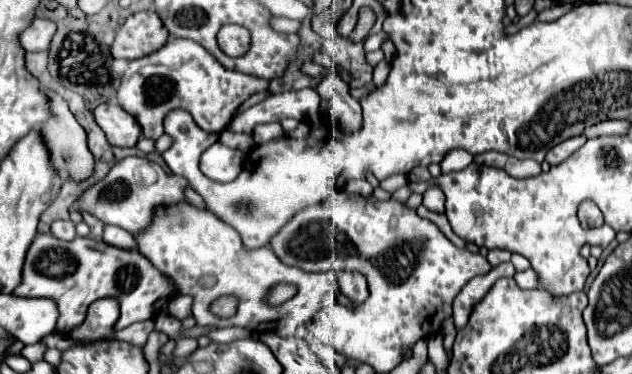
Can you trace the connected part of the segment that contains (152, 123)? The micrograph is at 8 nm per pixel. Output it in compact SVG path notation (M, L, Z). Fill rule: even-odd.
M169 38L159 50L131 60L121 76L121 86L117 88L119 106L135 116L143 136L157 140L163 134L163 118L167 112L183 108L193 118L195 124L207 132L219 134L229 126L237 108L255 92L267 90L269 82L259 78L249 78L247 74L235 74L225 70L211 54L205 54L201 46L183 38Z

